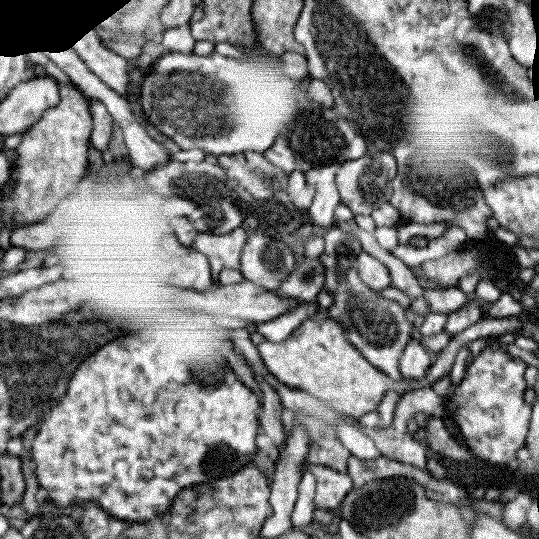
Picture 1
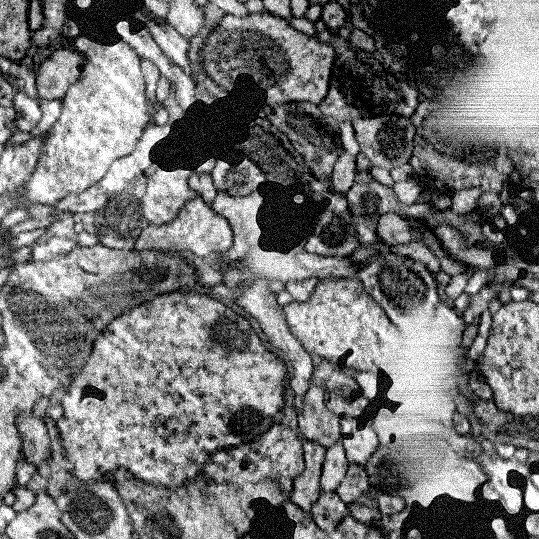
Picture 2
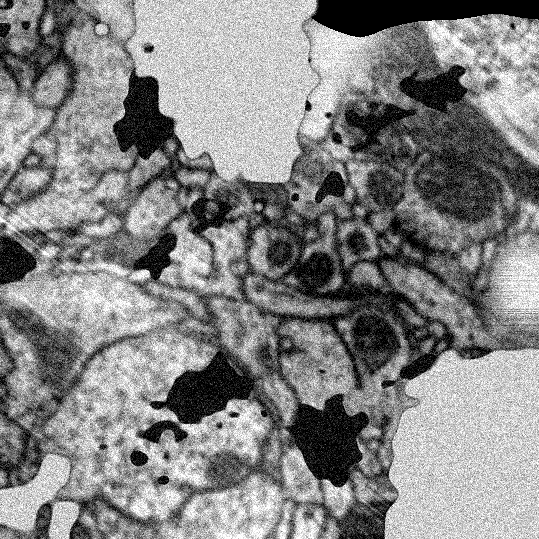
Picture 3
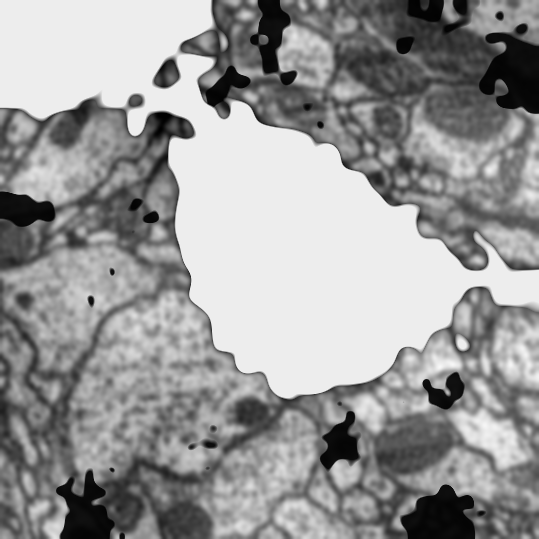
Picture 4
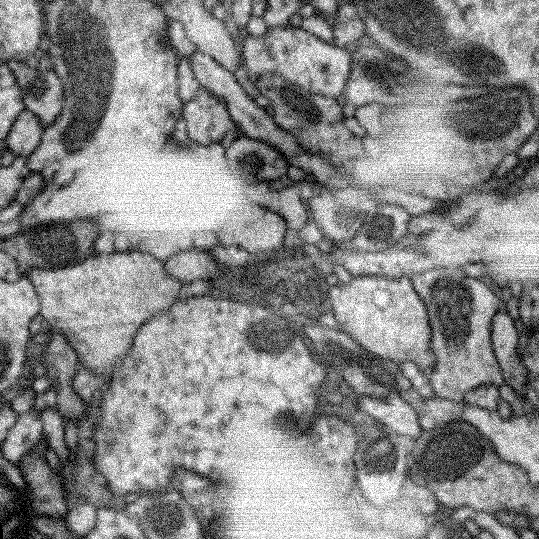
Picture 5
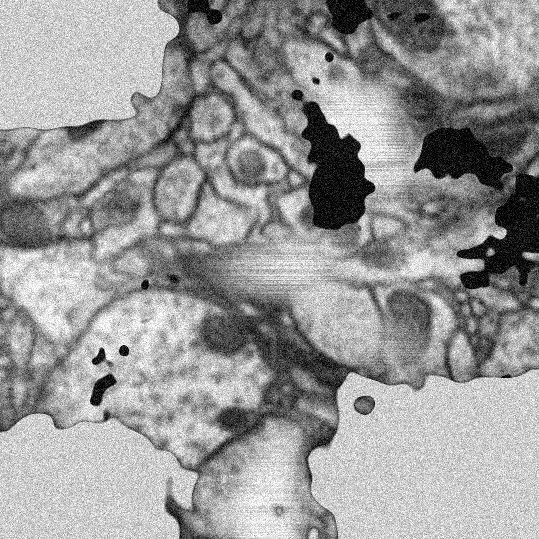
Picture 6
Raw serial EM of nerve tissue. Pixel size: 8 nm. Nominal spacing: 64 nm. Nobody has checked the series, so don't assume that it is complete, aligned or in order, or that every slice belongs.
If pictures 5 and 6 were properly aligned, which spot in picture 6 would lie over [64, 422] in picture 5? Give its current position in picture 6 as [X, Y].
[14, 401]

